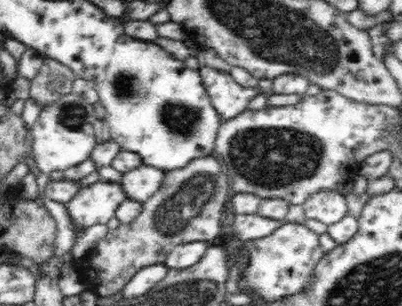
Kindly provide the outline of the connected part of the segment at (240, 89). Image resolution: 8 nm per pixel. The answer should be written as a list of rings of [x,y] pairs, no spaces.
[[[208,65],[197,69],[211,104],[217,109],[222,120],[234,117],[246,110],[252,98],[265,95],[267,98],[276,94],[274,90],[264,91],[258,87],[244,87],[238,83],[232,74]]]

